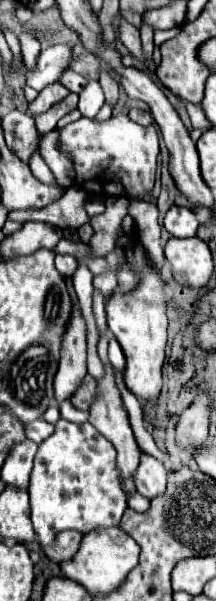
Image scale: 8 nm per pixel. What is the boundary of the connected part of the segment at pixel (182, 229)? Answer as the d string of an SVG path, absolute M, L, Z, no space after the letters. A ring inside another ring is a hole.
M171 206L165 216L165 228L175 238L191 238L197 234L199 222L197 222L197 216L193 214L193 210L181 208L181 206Z

